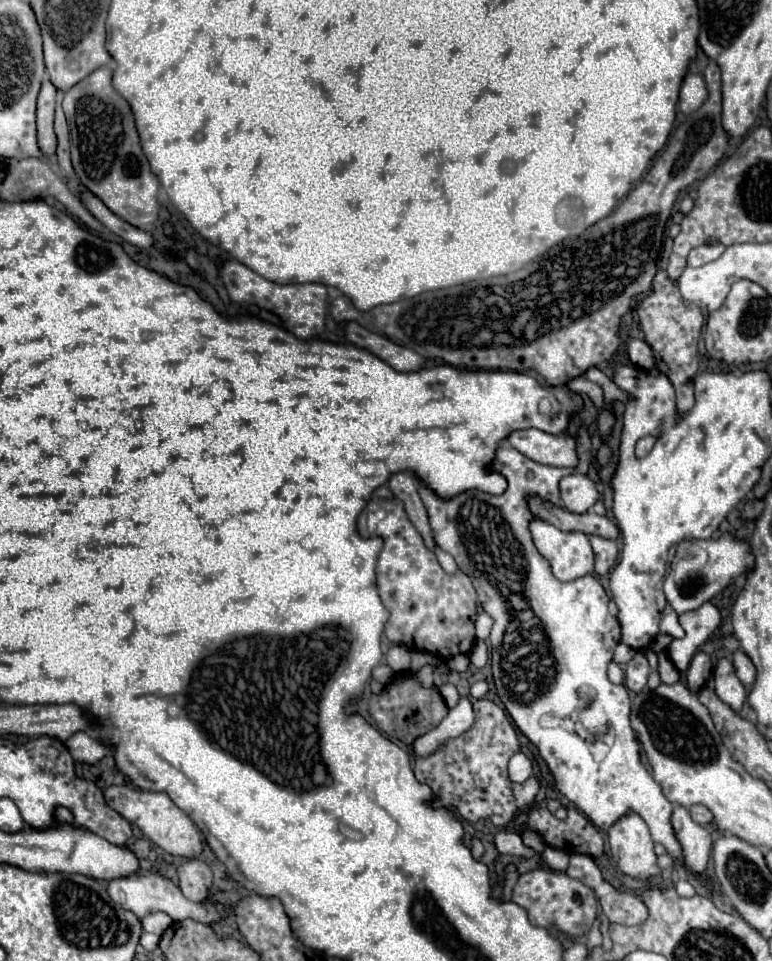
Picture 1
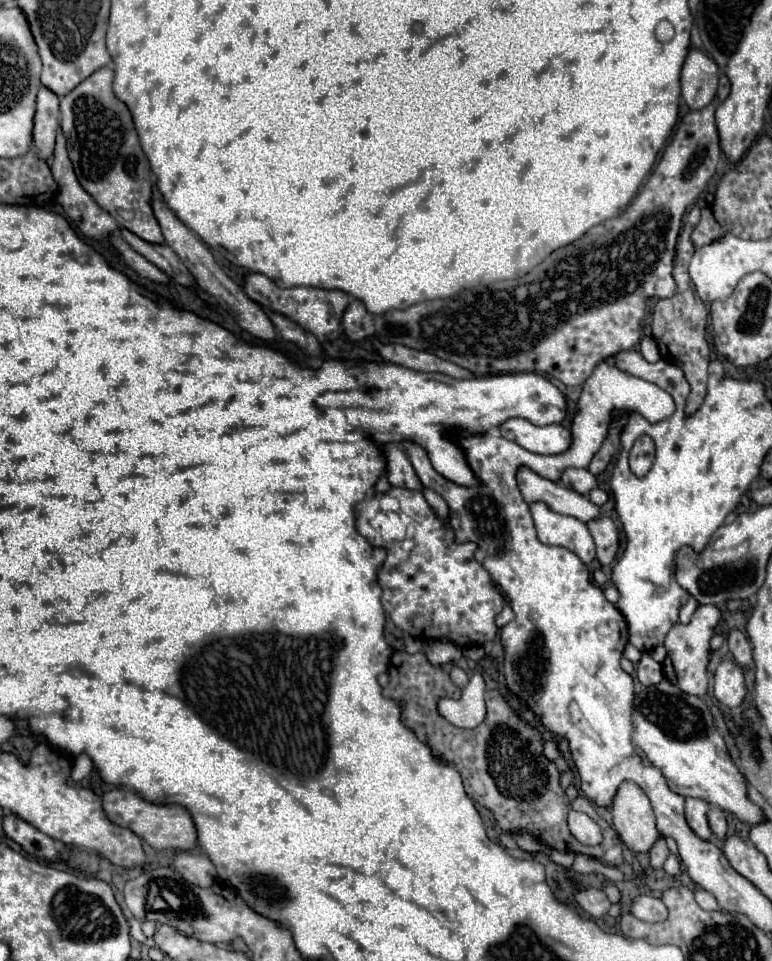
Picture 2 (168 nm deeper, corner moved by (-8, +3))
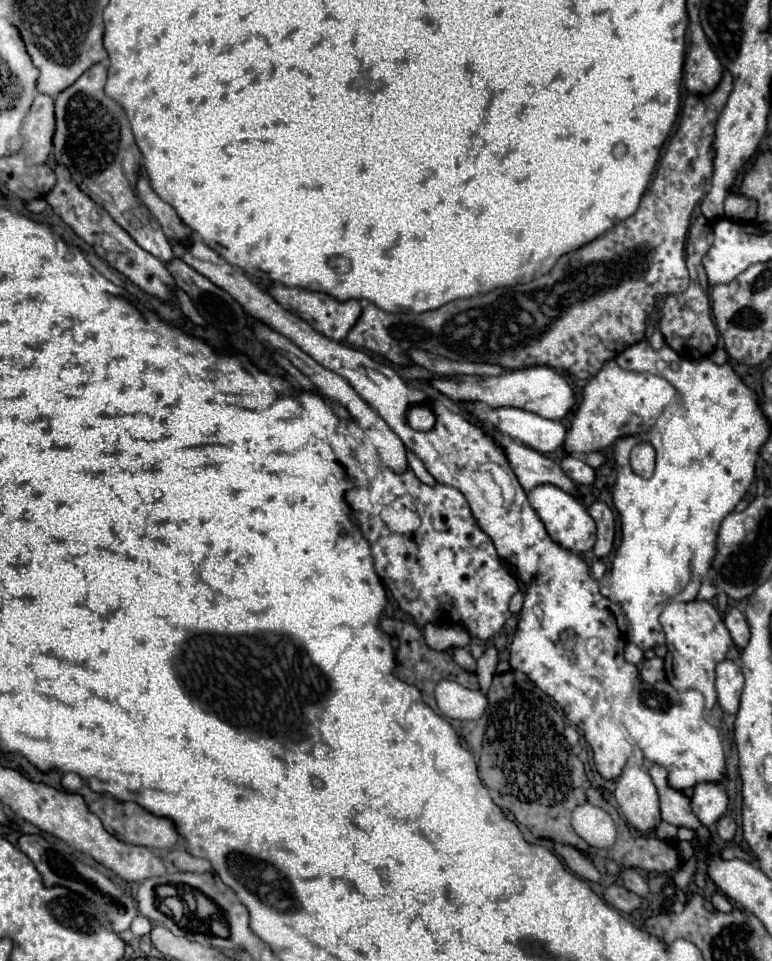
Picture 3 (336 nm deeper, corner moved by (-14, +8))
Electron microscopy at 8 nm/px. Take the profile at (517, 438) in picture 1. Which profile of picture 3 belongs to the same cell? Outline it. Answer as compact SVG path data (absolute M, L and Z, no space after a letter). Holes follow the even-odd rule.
M470 403L472 413L480 415L484 421L488 421L494 429L500 433L510 435L512 439L540 451L540 453L552 453L556 451L566 437L564 425L558 421L544 419L536 413L518 409L518 407L498 407L492 409L484 403Z

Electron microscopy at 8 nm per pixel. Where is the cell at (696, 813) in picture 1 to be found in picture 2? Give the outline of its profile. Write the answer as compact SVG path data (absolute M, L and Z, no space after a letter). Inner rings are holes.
M712 806L708 810L708 824L712 828L712 832L718 836L718 838L726 838L726 816L720 808Z

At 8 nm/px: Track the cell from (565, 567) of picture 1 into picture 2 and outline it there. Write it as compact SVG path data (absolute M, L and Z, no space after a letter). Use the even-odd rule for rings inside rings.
M540 502L530 504L530 512L542 544L558 544L574 552L584 564L590 564L596 558L596 546L584 522L572 516L556 514Z

